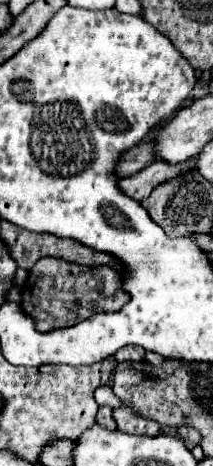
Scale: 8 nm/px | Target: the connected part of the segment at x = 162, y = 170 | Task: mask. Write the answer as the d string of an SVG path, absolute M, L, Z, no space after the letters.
M190 159L190 161L182 163L182 165L168 165L164 161L152 161L152 165L144 167L142 171L120 179L118 189L124 195L128 195L128 197L132 197L136 201L142 201L142 199L146 199L150 195L150 191L156 185L160 185L160 183L164 183L168 179L174 179L176 175L180 175L182 171L192 169L192 167L196 167L194 159Z

